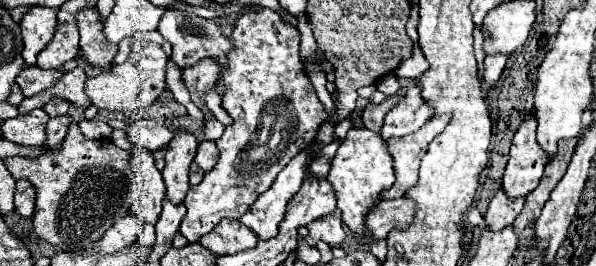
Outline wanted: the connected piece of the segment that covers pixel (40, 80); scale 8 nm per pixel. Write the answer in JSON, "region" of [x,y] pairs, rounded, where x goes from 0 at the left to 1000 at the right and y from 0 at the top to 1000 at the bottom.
{"region":[[[57,244],[57,252],[44,252],[27,289],[27,312],[34,320],[40,365],[54,365],[54,357],[94,320],[94,305],[101,305],[104,282],[107,282],[107,259],[67,259]]]}

